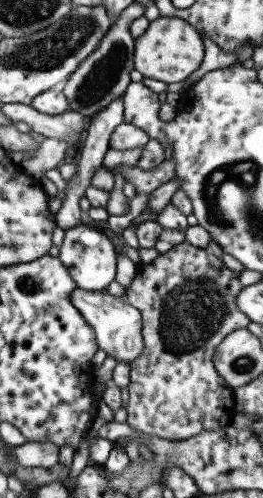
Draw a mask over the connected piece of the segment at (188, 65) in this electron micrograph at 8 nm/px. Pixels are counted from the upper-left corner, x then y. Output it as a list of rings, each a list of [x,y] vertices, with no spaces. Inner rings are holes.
[[[157,17],[149,21],[147,29],[134,39],[133,70],[143,78],[177,83],[197,70],[203,59],[203,41],[195,28],[177,17]]]

